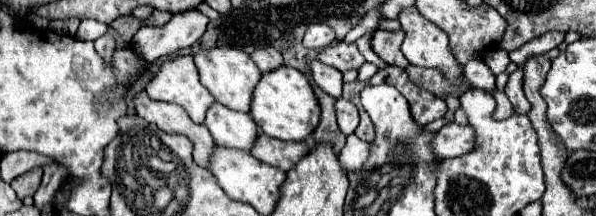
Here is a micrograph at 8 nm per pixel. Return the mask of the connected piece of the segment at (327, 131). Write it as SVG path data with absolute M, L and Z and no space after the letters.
M310 79L310 85L312 85L314 95L318 97L318 103L320 103L320 109L322 109L320 123L314 129L312 137L314 137L316 143L320 143L320 141L332 143L334 149L336 149L336 153L340 153L342 147L344 147L344 143L346 143L346 135L338 129L338 123L336 123L336 107L334 107L336 99L330 97L330 95L326 95L324 91L320 91L318 85L314 85L312 79Z

